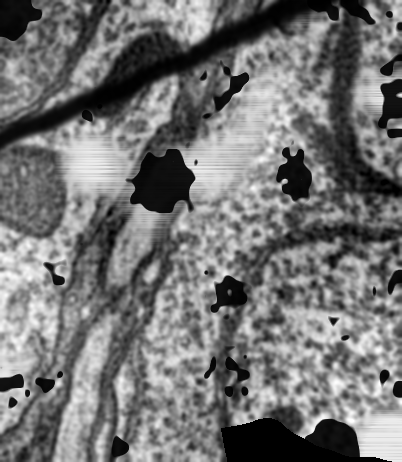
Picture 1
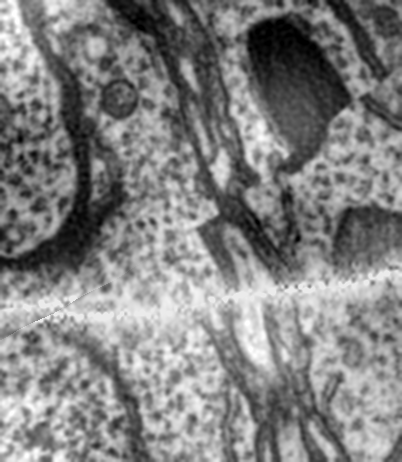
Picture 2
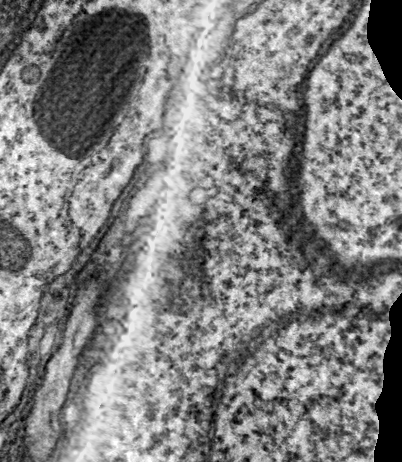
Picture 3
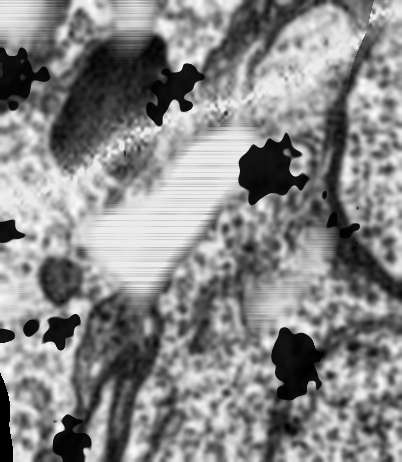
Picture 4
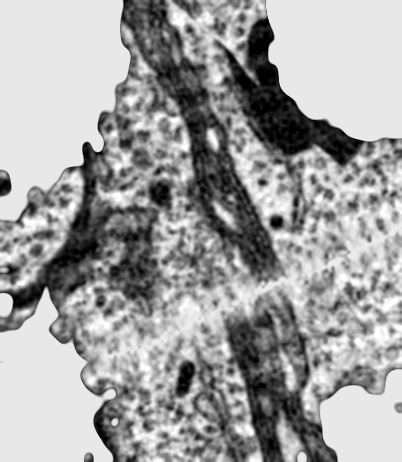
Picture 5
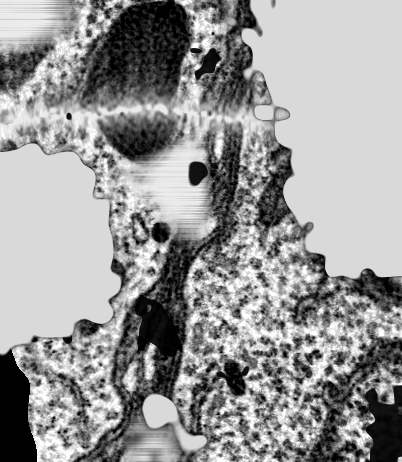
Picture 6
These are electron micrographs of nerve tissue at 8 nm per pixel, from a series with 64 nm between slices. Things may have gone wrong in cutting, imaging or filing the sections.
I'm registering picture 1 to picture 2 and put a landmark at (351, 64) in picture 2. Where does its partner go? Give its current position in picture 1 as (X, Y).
(82, 74)

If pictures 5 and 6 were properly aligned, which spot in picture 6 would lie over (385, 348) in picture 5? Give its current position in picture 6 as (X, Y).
(33, 356)

